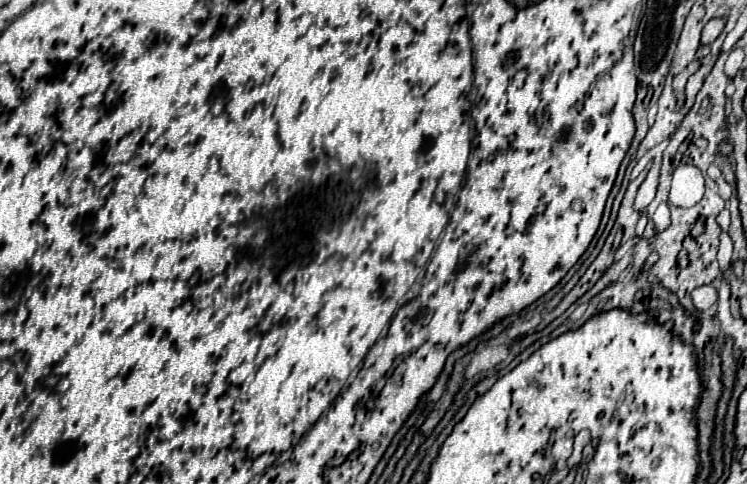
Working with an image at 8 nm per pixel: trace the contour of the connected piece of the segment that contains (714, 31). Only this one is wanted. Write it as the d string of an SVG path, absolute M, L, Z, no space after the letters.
M711 19L707 25L705 25L705 29L703 29L703 33L701 33L701 43L703 45L711 45L717 37L719 37L719 33L723 31L723 25L725 25L725 19Z

